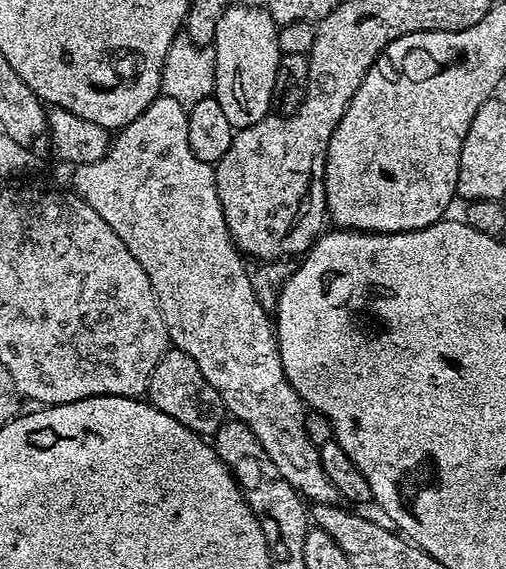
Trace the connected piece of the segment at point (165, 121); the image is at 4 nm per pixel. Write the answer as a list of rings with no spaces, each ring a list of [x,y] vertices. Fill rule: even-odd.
[[[160,96],[152,104],[148,104],[148,108],[144,108],[144,112],[140,112],[140,116],[136,116],[136,120],[132,120],[132,124],[122,127],[113,135],[108,152],[104,157],[92,164],[73,167],[73,193],[77,194],[79,198],[83,198],[96,212],[96,216],[100,216],[100,220],[104,220],[104,224],[108,224],[108,228],[112,228],[112,232],[116,232],[116,236],[120,236],[120,240],[124,240],[124,248],[128,248],[128,252],[132,252],[132,256],[136,256],[136,260],[140,260],[140,268],[144,268],[144,272],[148,272],[148,280],[154,289],[160,312],[164,316],[164,324],[168,328],[171,343],[188,356],[192,356],[192,360],[196,360],[196,368],[200,368],[200,372],[204,372],[204,380],[208,380],[208,384],[212,384],[212,388],[216,388],[227,411],[237,421],[248,424],[248,428],[252,428],[252,432],[258,437],[260,444],[264,444],[264,452],[268,452],[272,464],[276,464],[276,468],[280,468],[280,476],[284,476],[284,480],[288,480],[288,484],[292,484],[292,488],[296,488],[303,499],[309,500],[311,503],[337,503],[339,501],[338,493],[328,480],[328,476],[324,476],[318,447],[314,446],[312,440],[308,440],[306,435],[304,420],[307,411],[304,409],[302,397],[294,391],[292,384],[288,384],[288,380],[284,376],[284,368],[280,364],[280,356],[278,355],[278,339],[275,327],[272,325],[271,315],[260,304],[260,300],[256,300],[256,292],[252,292],[247,263],[238,247],[230,239],[228,224],[224,220],[224,212],[220,204],[220,196],[214,187],[216,184],[214,167],[204,160],[196,160],[196,156],[192,152],[192,144],[188,144],[187,113],[187,107],[182,103],[165,96]]]

